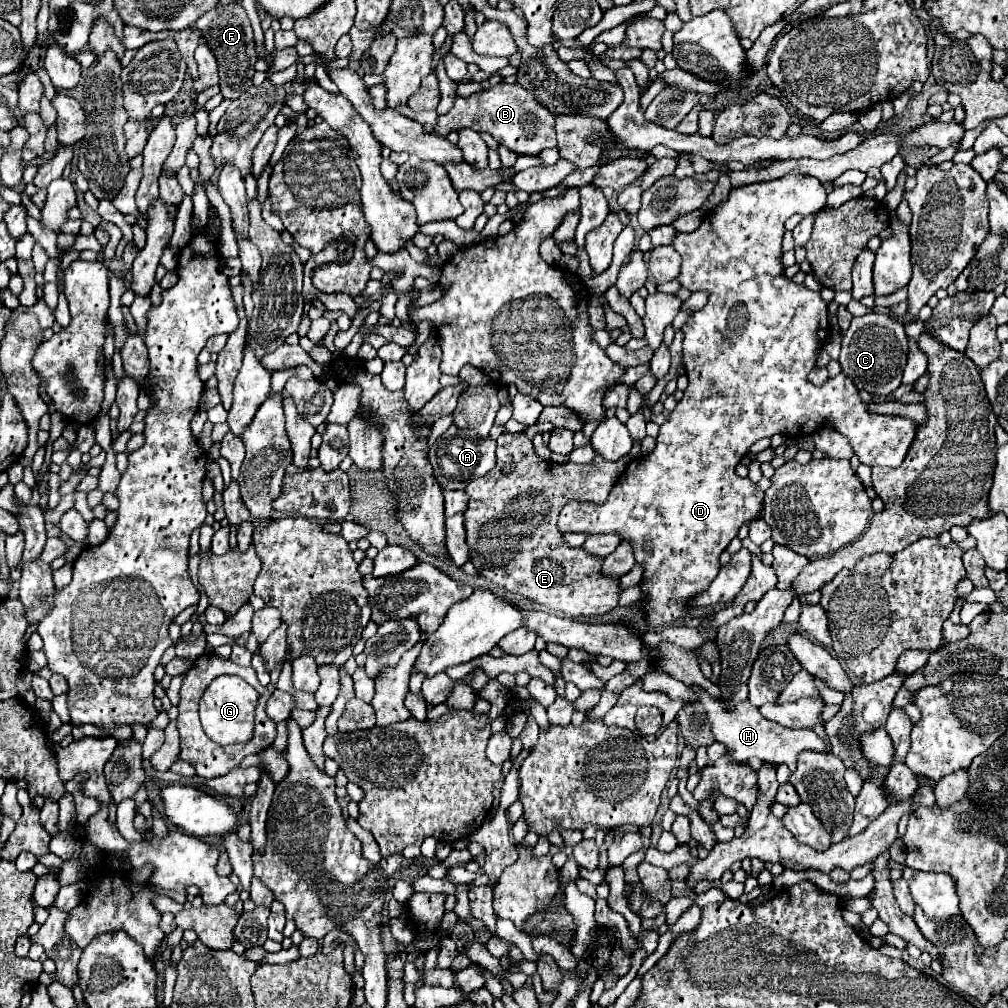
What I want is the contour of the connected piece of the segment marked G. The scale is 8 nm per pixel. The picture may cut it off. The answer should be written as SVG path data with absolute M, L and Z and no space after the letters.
M222 675L214 679L200 699L200 721L204 731L216 743L246 743L254 731L254 709L258 705L258 691L242 677Z

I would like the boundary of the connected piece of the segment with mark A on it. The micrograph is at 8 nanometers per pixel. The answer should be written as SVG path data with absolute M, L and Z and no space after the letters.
M450 427L430 447L430 463L442 489L464 489L472 479L478 479L492 469L492 465L496 463L496 441L492 437L482 439L472 429L466 431Z

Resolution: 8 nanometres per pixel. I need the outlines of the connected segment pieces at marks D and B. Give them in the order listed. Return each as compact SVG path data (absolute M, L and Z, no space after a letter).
M788 175L788 177L782 177L778 181L754 183L754 185L746 185L746 187L740 187L740 189L732 189L730 197L726 201L722 201L716 207L716 211L710 213L694 233L688 233L688 235L686 233L678 233L676 235L672 247L682 255L682 271L680 271L678 281L686 289L690 289L690 291L708 291L710 293L708 303L700 311L696 311L694 315L690 315L690 319L682 327L682 331L684 331L684 367L686 367L690 385L686 387L682 401L668 415L666 423L660 425L660 435L656 437L656 449L650 455L644 455L640 459L630 461L628 469L624 471L624 475L620 477L620 481L612 487L610 497L608 497L608 501L604 505L570 501L570 503L564 505L564 509L560 513L558 527L560 527L562 533L568 533L568 531L576 531L576 533L580 531L580 533L588 533L588 535L594 535L594 533L616 533L616 535L620 535L622 539L626 539L634 547L636 563L642 563L646 567L644 569L644 581L642 581L640 589L650 595L642 603L642 609L646 611L646 623L652 629L684 621L684 617L688 613L686 599L708 589L708 585L714 581L714 577L720 571L720 561L718 561L720 553L738 535L738 531L740 531L740 527L744 523L750 523L750 521L758 519L760 509L762 509L762 501L764 501L764 493L758 491L756 485L749 478L741 478L734 473L734 469L740 463L740 459L750 451L750 447L758 439L772 437L776 433L780 433L780 435L792 435L792 437L802 437L802 435L812 435L814 431L822 429L824 425L832 425L838 433L842 433L844 437L848 437L848 441L850 441L856 457L860 459L860 463L870 465L870 467L876 467L876 465L880 465L880 467L898 467L898 465L902 465L902 461L904 461L904 457L906 457L906 453L908 453L908 449L910 449L910 445L914 441L914 433L916 433L918 427L916 427L916 423L912 419L902 417L902 415L880 415L880 413L870 411L868 405L860 399L858 389L854 387L854 383L850 381L850 378L844 372L840 372L837 376L829 378L820 387L816 387L816 385L812 385L812 383L806 381L808 373L816 365L818 351L820 351L820 347L824 345L824 339L830 333L828 313L826 313L826 305L828 303L820 297L820 293L814 293L814 291L806 289L804 285L794 285L790 279L784 277L782 261L780 261L782 259L780 245L782 245L782 235L784 235L784 221L788 217L792 217L794 213L818 213L820 209L824 209L824 205L826 205L826 189L822 187L822 183L818 179L814 179L814 177L802 177L802 175Z
M500 83L470 97L456 97L452 109L446 115L438 117L434 125L434 135L446 137L452 131L460 131L464 127L490 133L500 145L508 147L518 155L538 155L548 147L556 147L554 115L550 115L546 107L538 105L538 101L534 101L534 95L518 83Z

